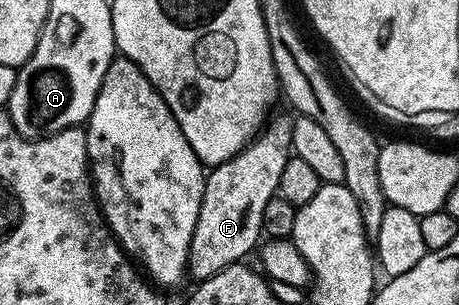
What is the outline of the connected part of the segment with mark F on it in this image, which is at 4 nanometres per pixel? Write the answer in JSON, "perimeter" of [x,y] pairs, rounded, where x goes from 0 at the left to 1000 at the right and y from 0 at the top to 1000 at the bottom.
{"perimeter":[[[593,387],[521,505],[451,567],[444,656],[436,669],[436,708],[414,790],[410,898],[416,915],[460,911],[505,862],[527,859],[534,833],[564,803],[573,777],[575,679],[603,639],[610,564],[619,564],[636,459],[634,390]]]}

